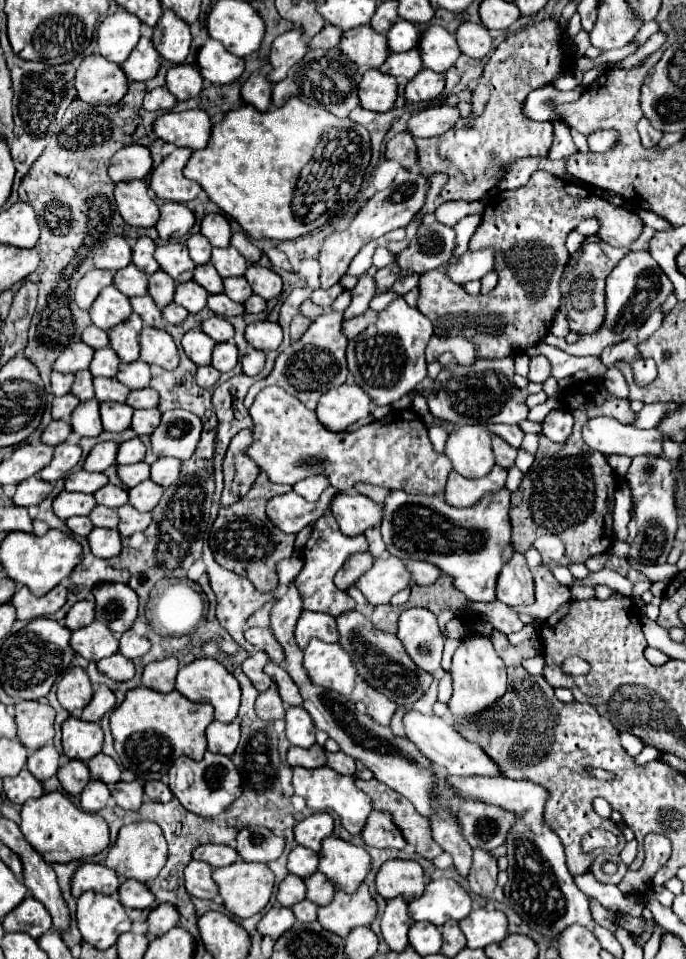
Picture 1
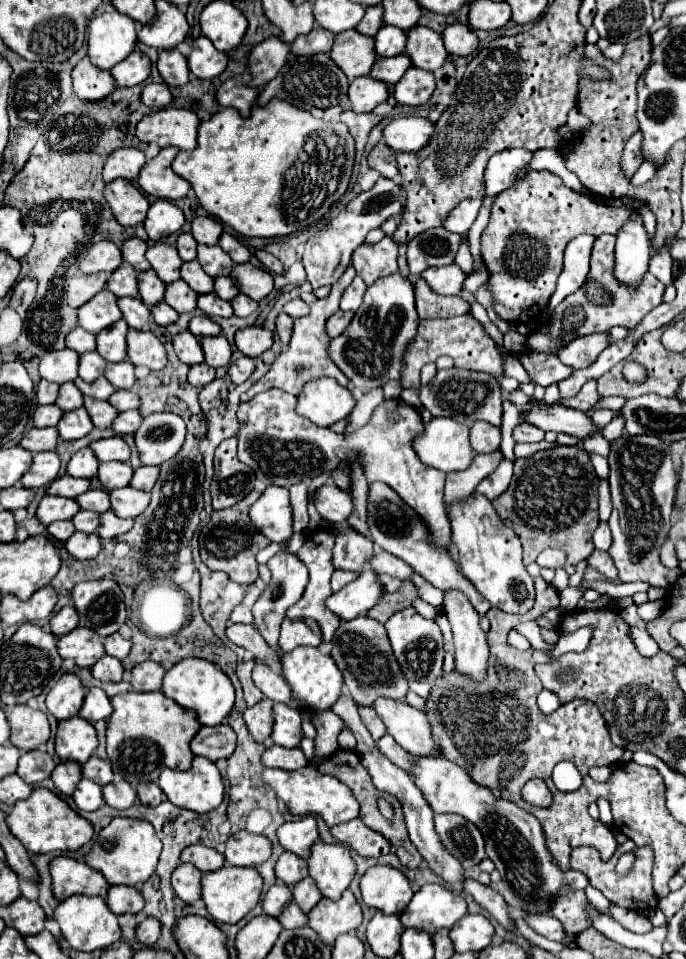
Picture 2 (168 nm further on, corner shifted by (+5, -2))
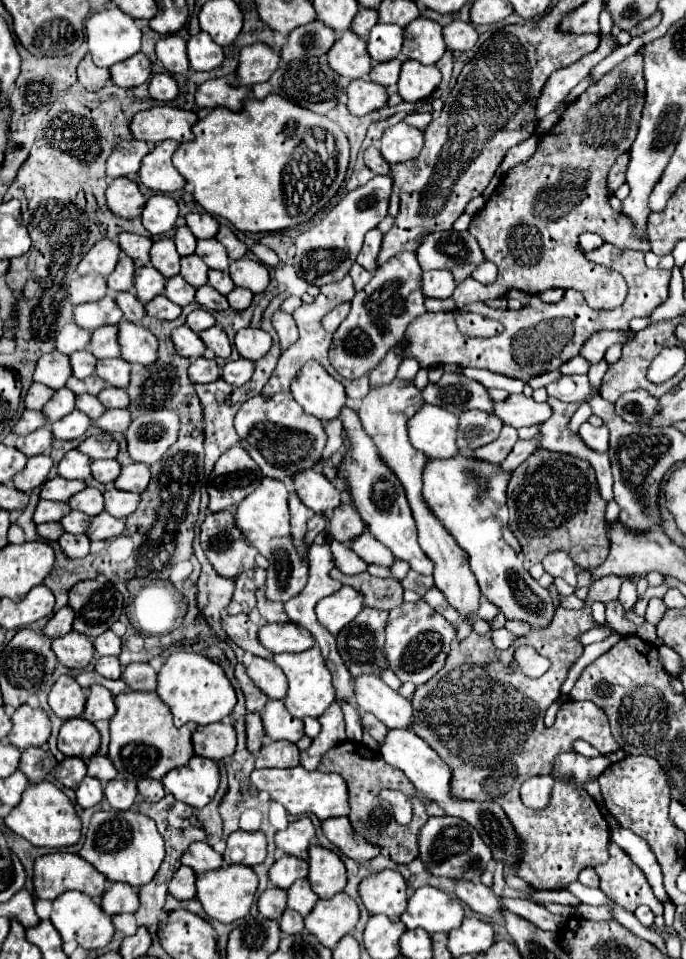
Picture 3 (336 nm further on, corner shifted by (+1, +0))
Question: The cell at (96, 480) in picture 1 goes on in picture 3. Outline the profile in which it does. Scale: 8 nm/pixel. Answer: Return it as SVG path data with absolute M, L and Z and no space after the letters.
M54 477L42 485L42 499L52 499L52 501L68 501L72 495L82 491L86 487L84 481L80 479L64 479L64 477Z

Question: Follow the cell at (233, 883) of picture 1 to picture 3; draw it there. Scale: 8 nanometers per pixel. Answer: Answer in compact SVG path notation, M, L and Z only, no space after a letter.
M224 865L220 869L208 871L198 877L198 901L202 903L206 915L210 919L216 919L220 923L232 923L238 919L244 919L250 913L250 907L254 903L254 893L258 889L258 877L252 867L246 865Z

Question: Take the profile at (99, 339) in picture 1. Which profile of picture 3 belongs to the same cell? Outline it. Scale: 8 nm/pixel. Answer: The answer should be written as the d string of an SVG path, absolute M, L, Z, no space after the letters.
M68 323L56 337L56 349L60 353L72 355L76 351L84 351L90 345L90 331L78 327L76 323Z

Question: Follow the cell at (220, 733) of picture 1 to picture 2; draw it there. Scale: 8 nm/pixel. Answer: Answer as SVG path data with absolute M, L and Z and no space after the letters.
M228 723L214 727L202 727L190 743L192 753L206 757L210 761L228 759L236 747L236 733Z

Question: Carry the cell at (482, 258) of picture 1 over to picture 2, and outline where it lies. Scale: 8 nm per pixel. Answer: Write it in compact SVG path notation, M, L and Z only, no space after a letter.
M452 263L446 267L430 267L422 273L422 279L430 285L430 289L438 295L458 295L462 291L462 283L466 275L462 269Z

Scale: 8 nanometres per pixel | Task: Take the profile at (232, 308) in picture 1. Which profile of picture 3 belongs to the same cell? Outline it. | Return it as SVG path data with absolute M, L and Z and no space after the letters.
M204 285L200 289L196 289L196 303L200 303L204 309L208 311L222 311L228 309L228 301L224 295L220 295L214 287Z

